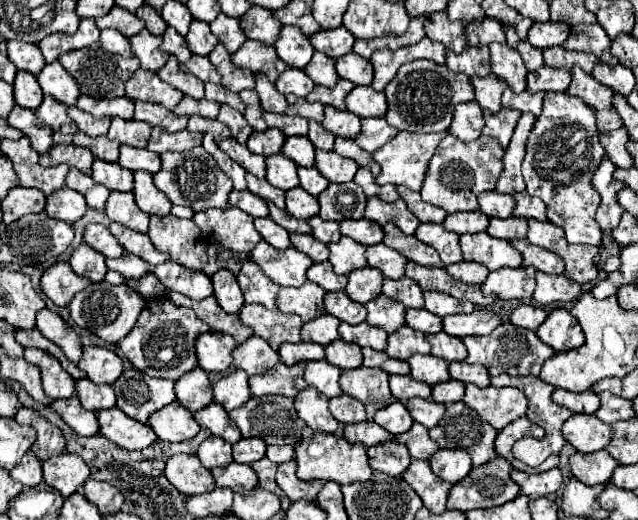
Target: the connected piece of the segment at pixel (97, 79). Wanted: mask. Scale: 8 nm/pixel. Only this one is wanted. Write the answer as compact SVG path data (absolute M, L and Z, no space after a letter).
M115 29L101 31L101 37L95 45L87 49L63 53L59 61L79 83L81 95L91 95L95 99L113 99L113 97L125 95L125 83L139 67L139 59L133 55L129 39Z

